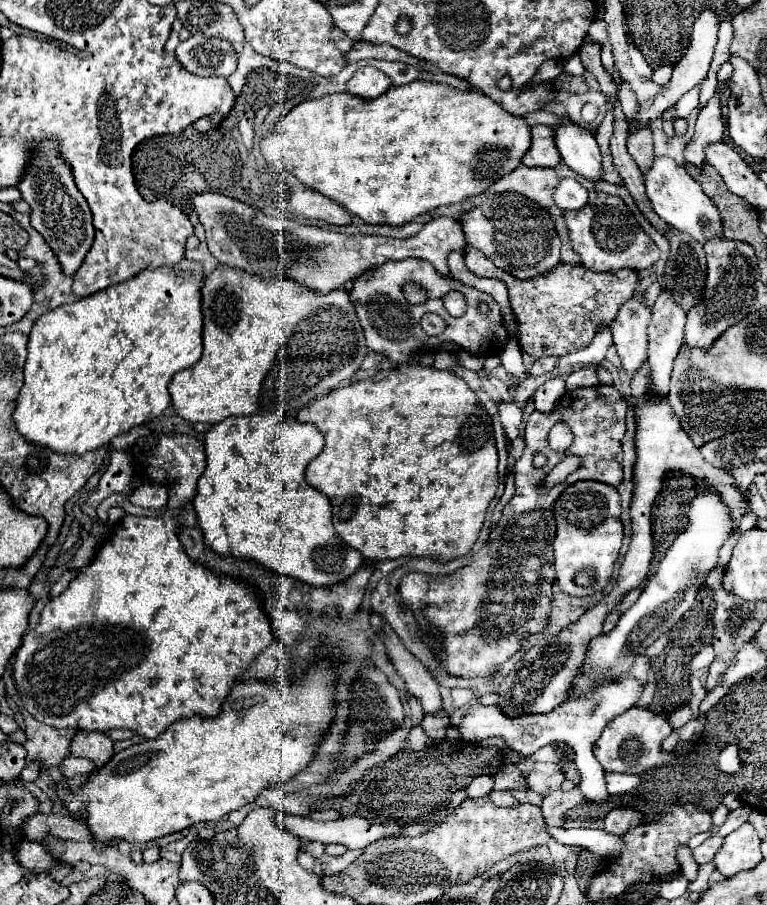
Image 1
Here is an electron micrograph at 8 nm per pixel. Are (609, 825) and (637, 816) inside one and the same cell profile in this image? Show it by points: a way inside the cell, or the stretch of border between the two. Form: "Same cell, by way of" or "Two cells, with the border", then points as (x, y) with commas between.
Same cell, by way of (610, 819)

